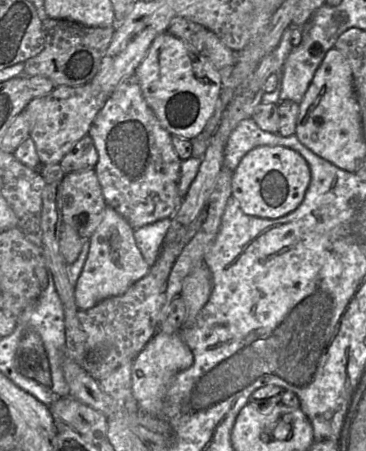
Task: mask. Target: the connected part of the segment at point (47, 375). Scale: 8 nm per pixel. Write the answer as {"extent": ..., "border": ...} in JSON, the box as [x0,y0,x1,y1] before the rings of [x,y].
{"extent":[16,328,51,388],"border":[[[32,328],[25,330],[16,350],[16,368],[20,374],[51,388],[51,368],[40,336]]]}

